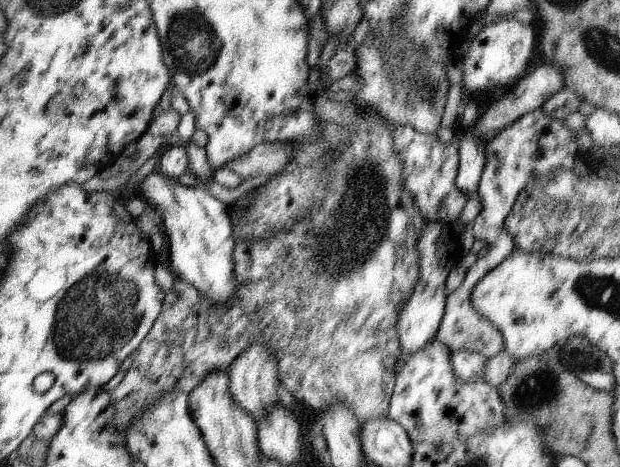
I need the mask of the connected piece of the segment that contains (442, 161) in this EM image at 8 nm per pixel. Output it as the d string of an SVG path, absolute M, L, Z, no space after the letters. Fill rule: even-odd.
M455 122L453 140L447 143L437 140L437 137L416 131L412 126L395 127L393 133L394 151L397 151L404 161L405 189L412 194L419 213L430 222L440 220L453 224L461 216L466 205L466 194L456 185L456 176L459 170L459 141L469 128L462 123Z

